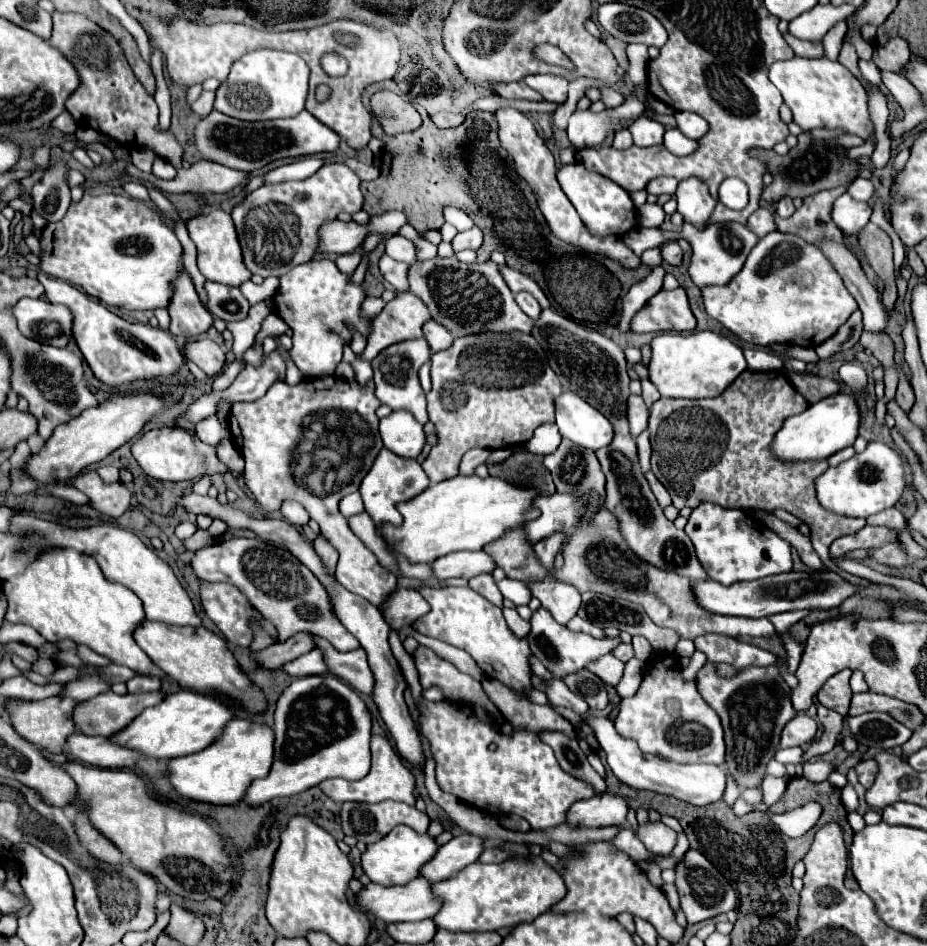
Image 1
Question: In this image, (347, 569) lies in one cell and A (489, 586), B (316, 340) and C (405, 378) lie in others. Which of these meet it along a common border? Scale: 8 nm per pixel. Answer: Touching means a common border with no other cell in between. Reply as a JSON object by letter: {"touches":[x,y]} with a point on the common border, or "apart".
{"A":"apart","B":{"touches":[319,376]},"C":{"touches":[374,391]}}

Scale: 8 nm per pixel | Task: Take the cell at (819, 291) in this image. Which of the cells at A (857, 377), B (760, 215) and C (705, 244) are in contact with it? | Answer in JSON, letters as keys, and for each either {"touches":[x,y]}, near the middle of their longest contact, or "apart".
{"A":"apart","B":{"touches":[767,233]},"C":{"touches":[736,274]}}

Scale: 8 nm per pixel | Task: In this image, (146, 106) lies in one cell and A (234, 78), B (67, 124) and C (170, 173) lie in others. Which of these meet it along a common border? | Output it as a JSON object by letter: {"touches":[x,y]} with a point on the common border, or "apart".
{"A":"apart","B":{"touches":[72,117]},"C":{"touches":[167,161]}}

